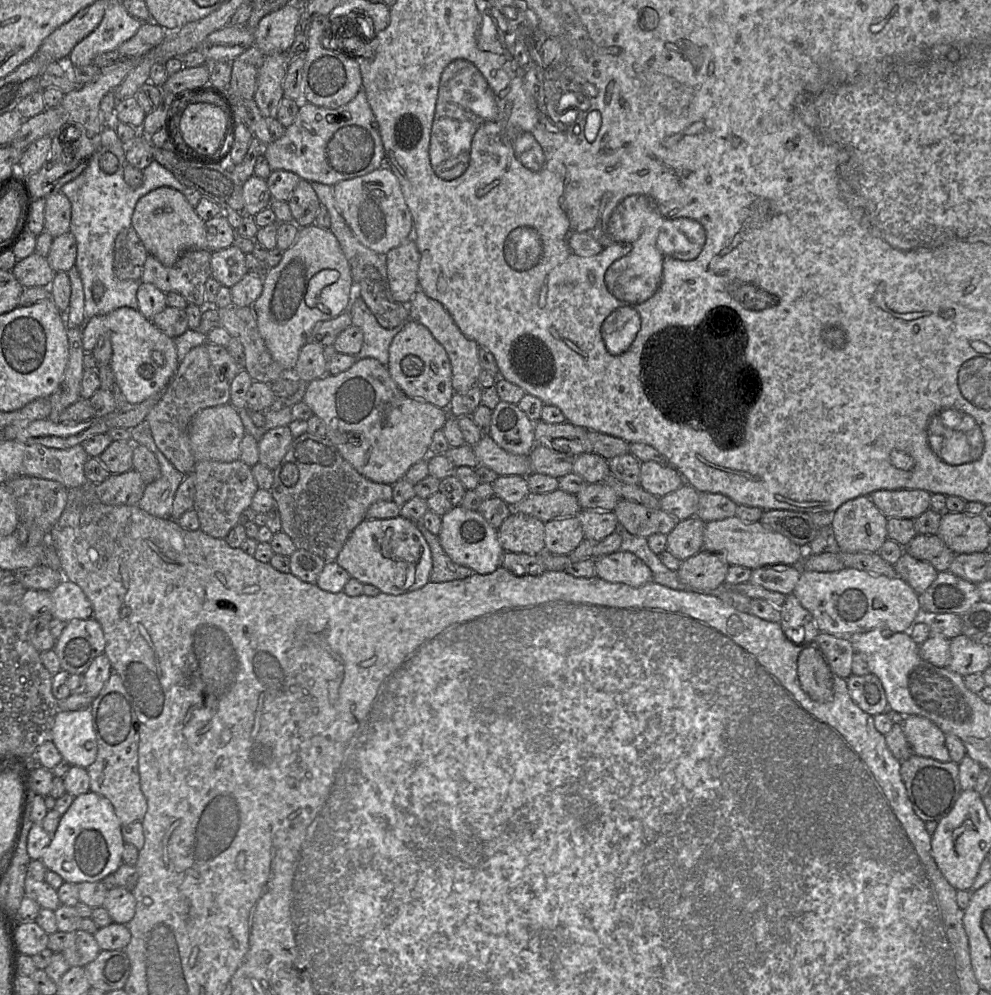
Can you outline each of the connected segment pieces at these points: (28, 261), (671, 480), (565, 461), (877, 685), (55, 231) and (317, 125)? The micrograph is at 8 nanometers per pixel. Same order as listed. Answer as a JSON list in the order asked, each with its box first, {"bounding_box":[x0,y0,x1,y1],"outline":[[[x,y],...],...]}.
[{"bounding_box":[11,253,56,288],"outline":[[[36,253],[17,261],[11,271],[24,288],[49,288],[56,275],[47,258]]]},{"bounding_box":[640,461,685,497],"outline":[[[654,461],[640,463],[640,485],[647,492],[662,497],[685,483],[680,473],[671,465]]]},{"bounding_box":[528,445,577,479],"outline":[[[535,445],[528,455],[532,473],[546,474],[557,479],[572,472],[577,456],[552,451],[542,445]]]},{"bounding_box":[846,674,888,716],"outline":[[[851,674],[846,683],[852,700],[862,711],[875,716],[888,710],[885,690],[877,676]]]},{"bounding_box":[44,192,71,238],"outline":[[[58,192],[45,198],[44,228],[53,238],[70,230],[71,203],[62,193]]]},{"bounding_box":[264,89,389,186],"outline":[[[363,89],[339,108],[323,108],[310,102],[300,102],[295,121],[285,128],[280,139],[264,147],[264,157],[272,171],[290,171],[301,180],[331,186],[379,168],[389,169],[378,123]]]}]

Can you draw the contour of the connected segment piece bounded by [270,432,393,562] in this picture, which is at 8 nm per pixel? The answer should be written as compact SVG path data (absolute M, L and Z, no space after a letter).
M305 432L293 439L289 449L273 470L274 481L270 489L280 513L282 531L294 542L297 550L307 550L325 562L334 562L352 531L364 519L368 508L378 501L393 500L391 484L373 482L346 461L338 448L326 437Z

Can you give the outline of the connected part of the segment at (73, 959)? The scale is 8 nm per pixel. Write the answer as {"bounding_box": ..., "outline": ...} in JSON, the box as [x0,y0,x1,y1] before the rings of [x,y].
{"bounding_box":[61,929,100,967],"outline":[[[79,929],[67,933],[65,948],[61,953],[71,967],[85,967],[98,956],[99,952],[100,947],[95,937]]]}

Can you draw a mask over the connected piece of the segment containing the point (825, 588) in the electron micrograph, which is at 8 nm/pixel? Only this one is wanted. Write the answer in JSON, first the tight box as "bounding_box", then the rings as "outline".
{"bounding_box":[793,568,921,637],"outline":[[[844,568],[837,572],[802,571],[793,593],[814,617],[820,633],[849,637],[875,628],[909,632],[921,618],[918,594],[901,578]]]}

